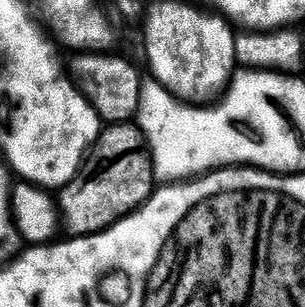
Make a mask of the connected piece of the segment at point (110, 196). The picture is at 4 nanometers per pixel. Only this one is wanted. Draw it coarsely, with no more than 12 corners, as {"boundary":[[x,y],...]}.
{"boundary":[[134,123],[100,131],[58,193],[72,237],[96,236],[156,187]]}

